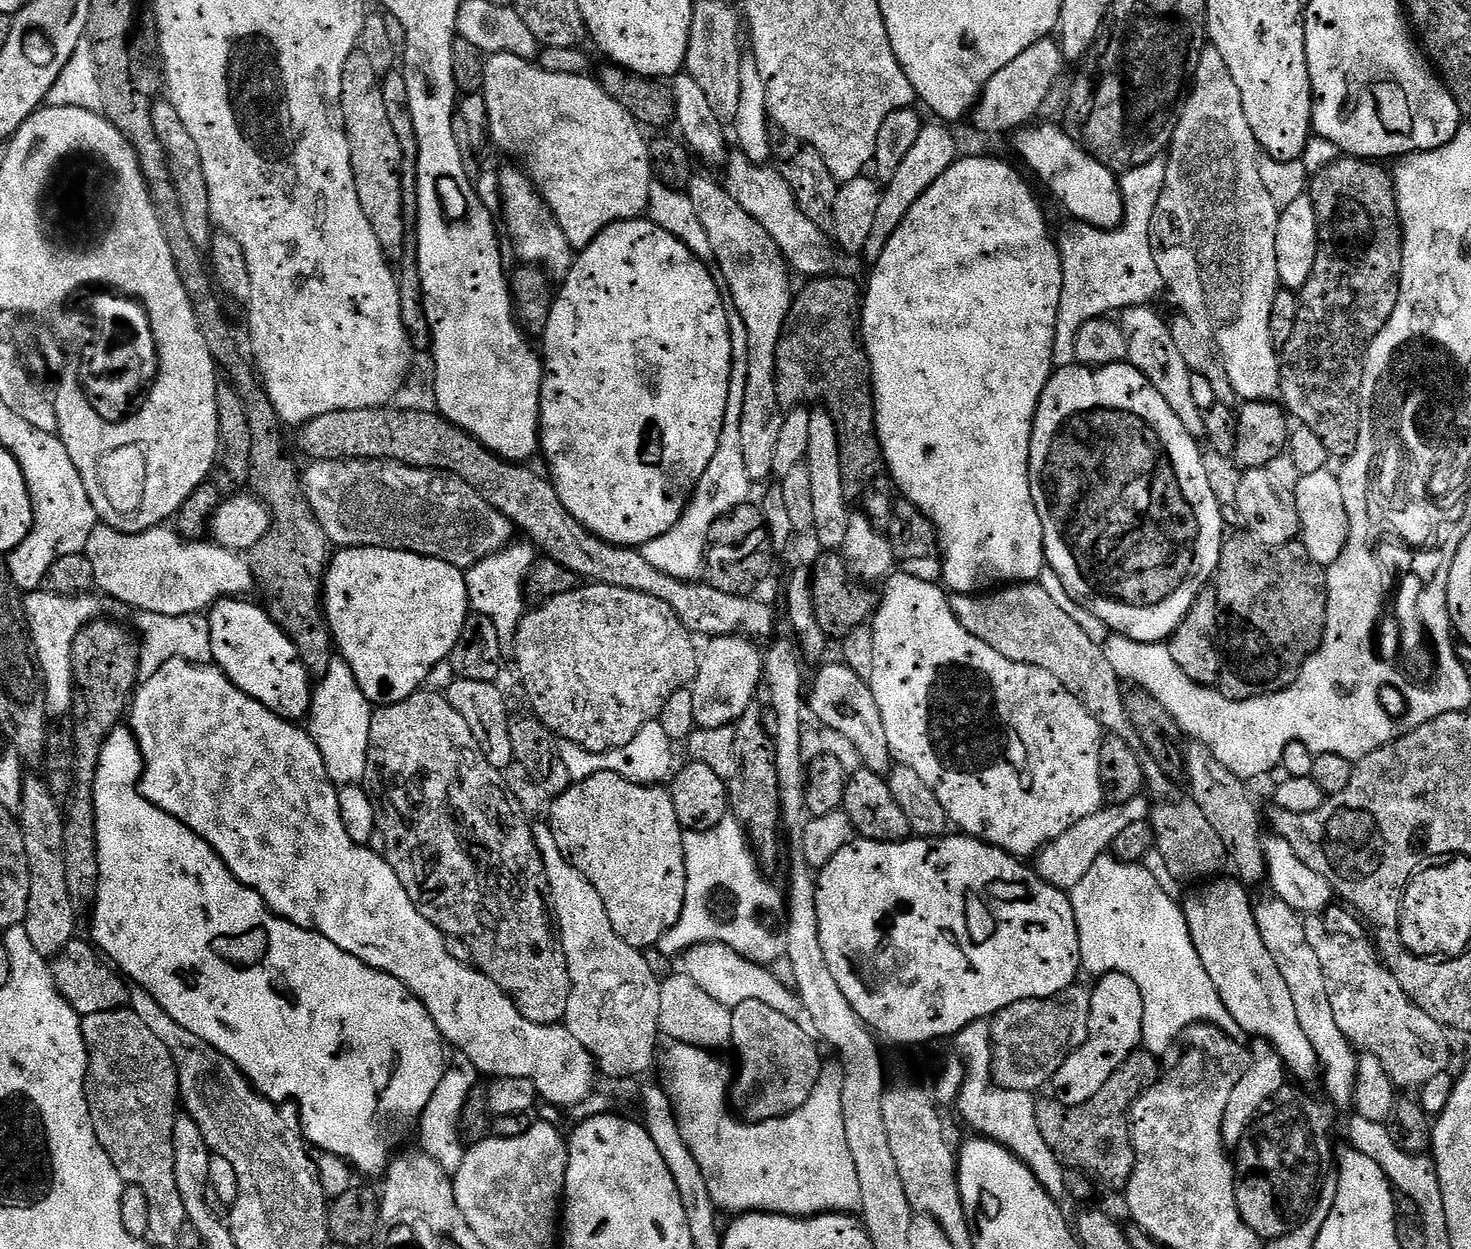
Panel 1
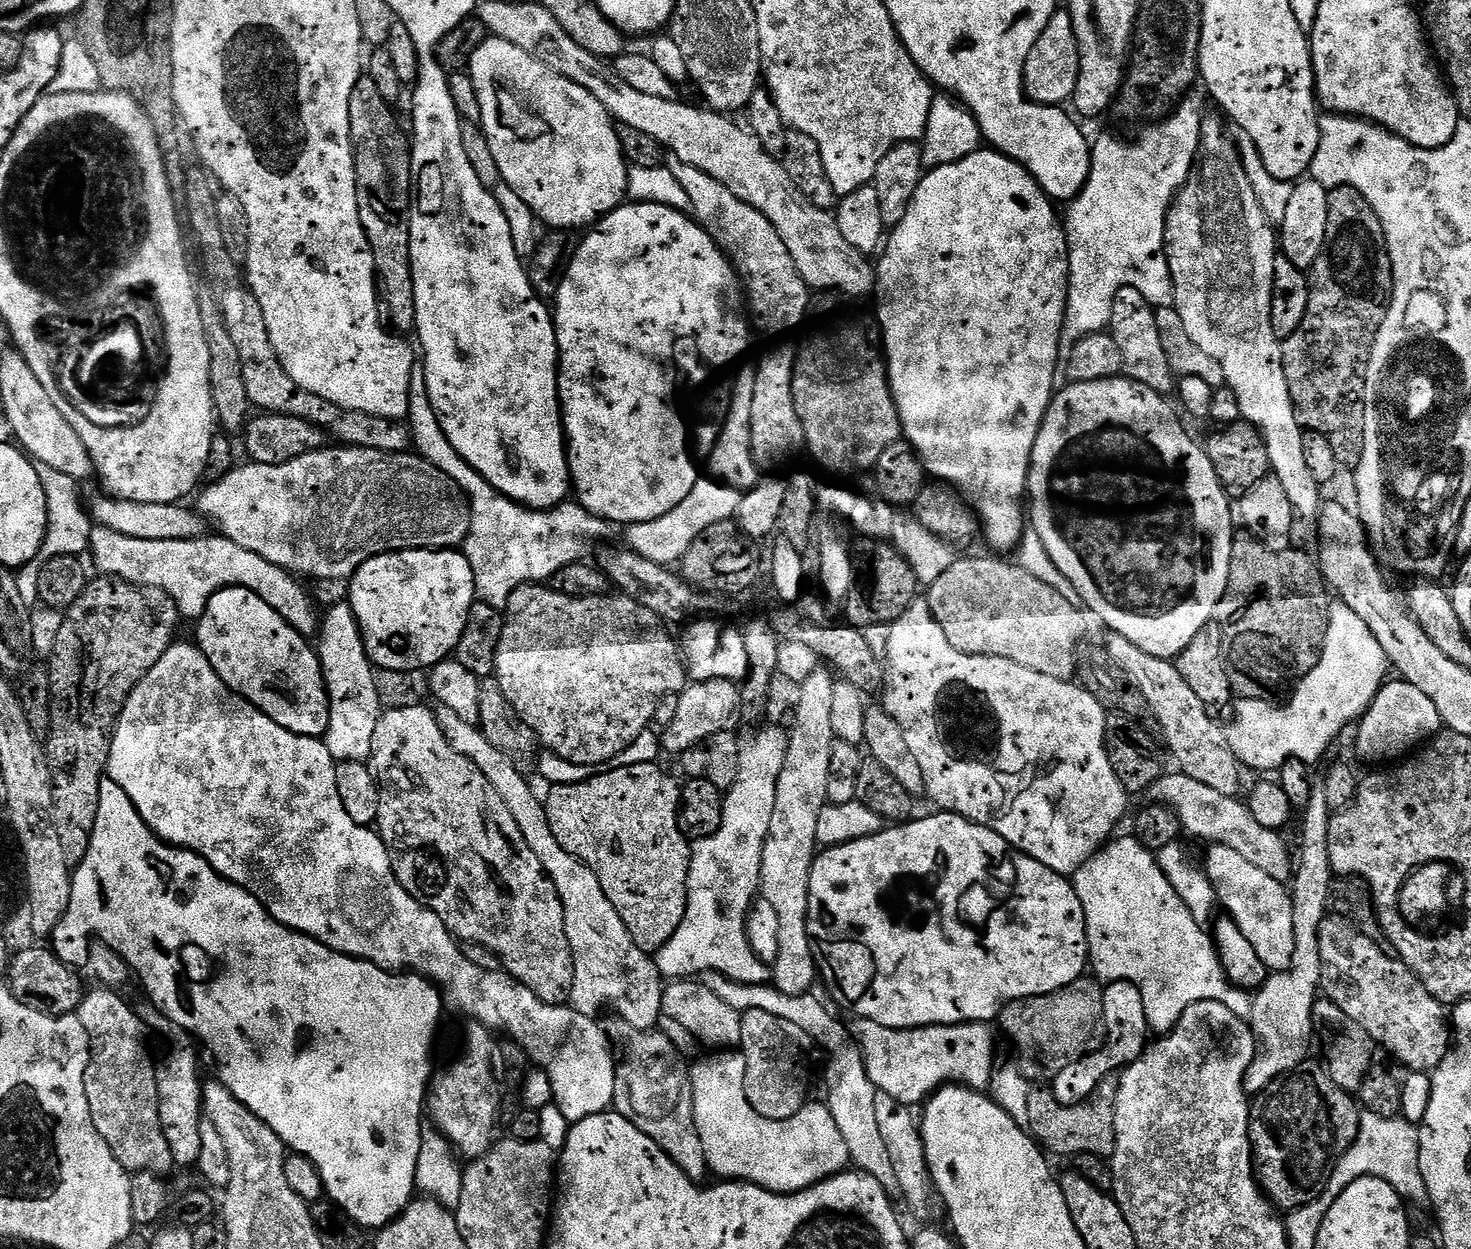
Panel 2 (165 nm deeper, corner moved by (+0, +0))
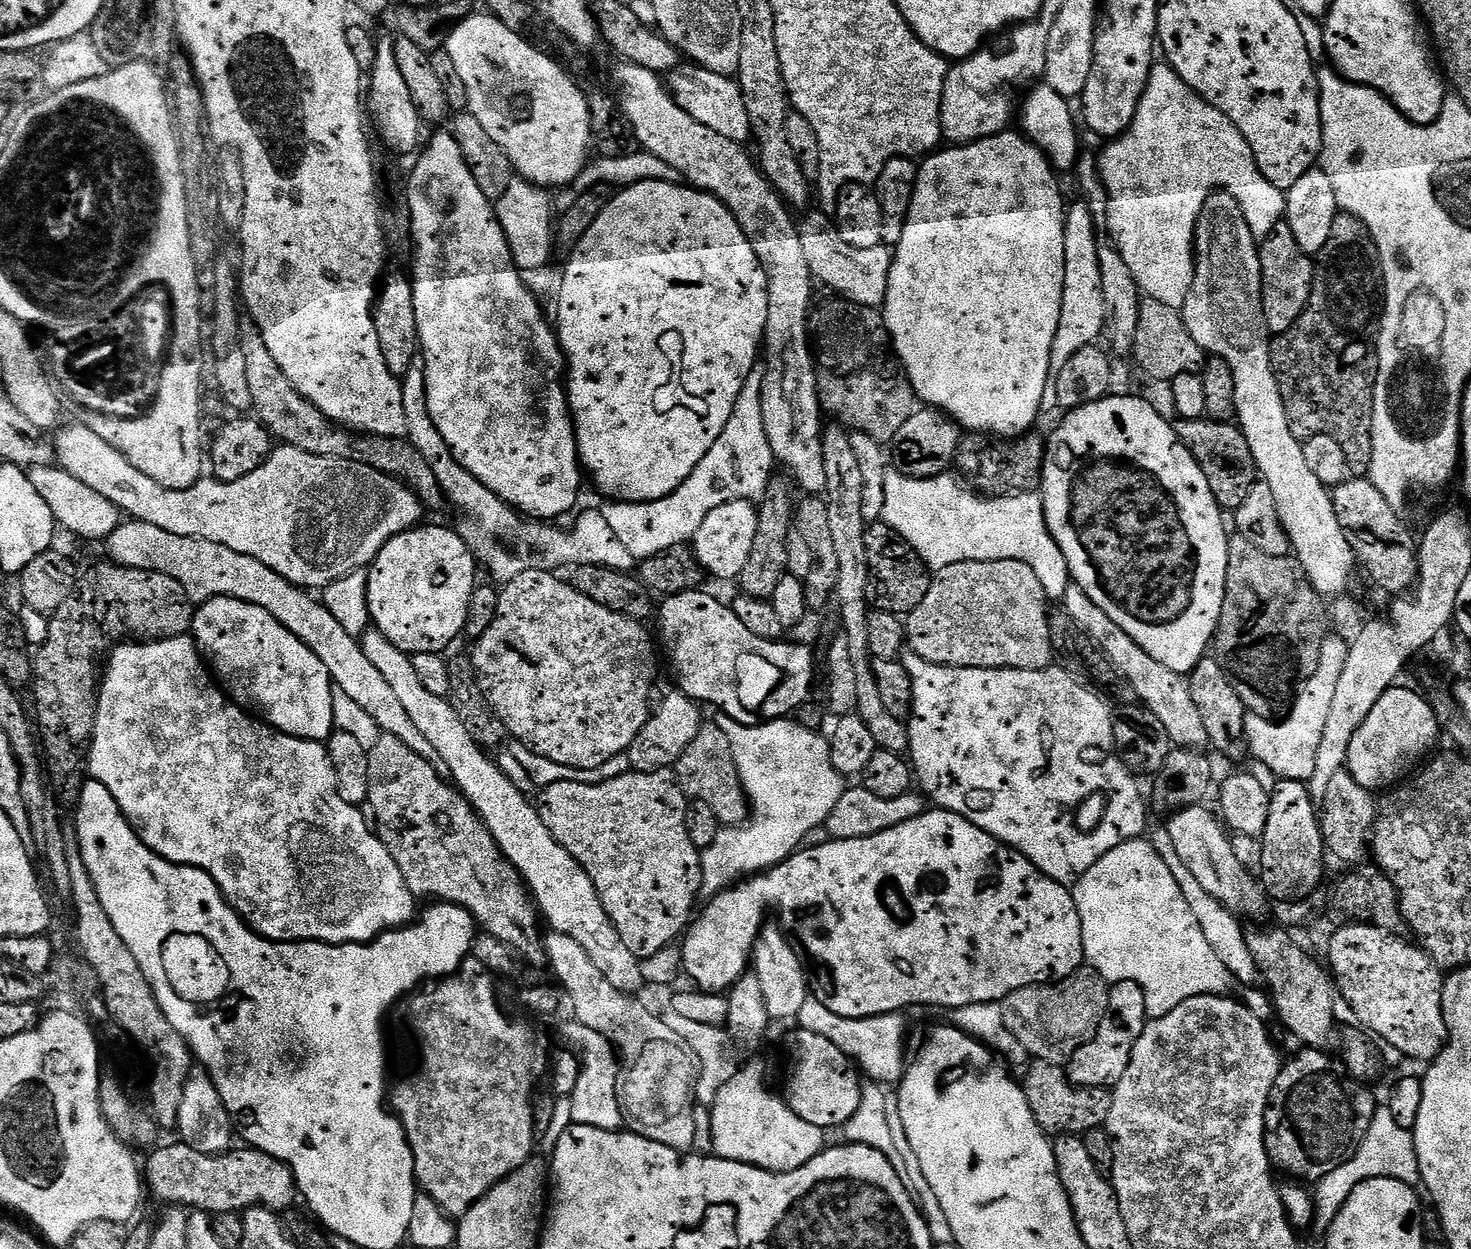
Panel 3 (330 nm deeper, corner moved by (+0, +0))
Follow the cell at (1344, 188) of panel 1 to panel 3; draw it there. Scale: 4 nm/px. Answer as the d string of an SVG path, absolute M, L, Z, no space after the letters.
M1340 212L1334 218L1326 246L1314 258L1314 267L1316 273L1306 310L1290 330L1279 333L1271 341L1272 369L1294 438L1302 442L1318 434L1334 438L1346 454L1349 473L1353 477L1367 477L1372 461L1372 395L1378 371L1378 325L1384 310L1384 275L1370 230L1349 212Z

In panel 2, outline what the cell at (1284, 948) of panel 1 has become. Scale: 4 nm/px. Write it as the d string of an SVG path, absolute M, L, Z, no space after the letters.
M1213 844L1207 851L1208 857L1204 861L1202 860L1202 867L1214 886L1217 901L1222 908L1228 911L1225 913L1235 922L1238 930L1242 930L1242 934L1246 934L1246 942L1250 942L1250 946L1254 946L1254 954L1258 954L1258 958L1262 958L1269 973L1286 971L1292 965L1294 958L1294 910L1289 889L1281 881L1270 878L1270 874L1258 870L1258 866L1246 862L1246 858L1242 858L1242 854L1237 854L1227 846Z

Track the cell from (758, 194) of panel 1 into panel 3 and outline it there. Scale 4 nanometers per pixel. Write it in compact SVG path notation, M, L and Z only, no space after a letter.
M809 211L803 221L799 221L802 251L806 253L806 266L810 266L813 281L825 284L825 289L845 296L847 300L858 302L862 306L883 309L886 290L890 282L892 269L891 247L879 244L873 248L850 246L850 242L842 239L842 234L836 228L836 221L823 211Z

